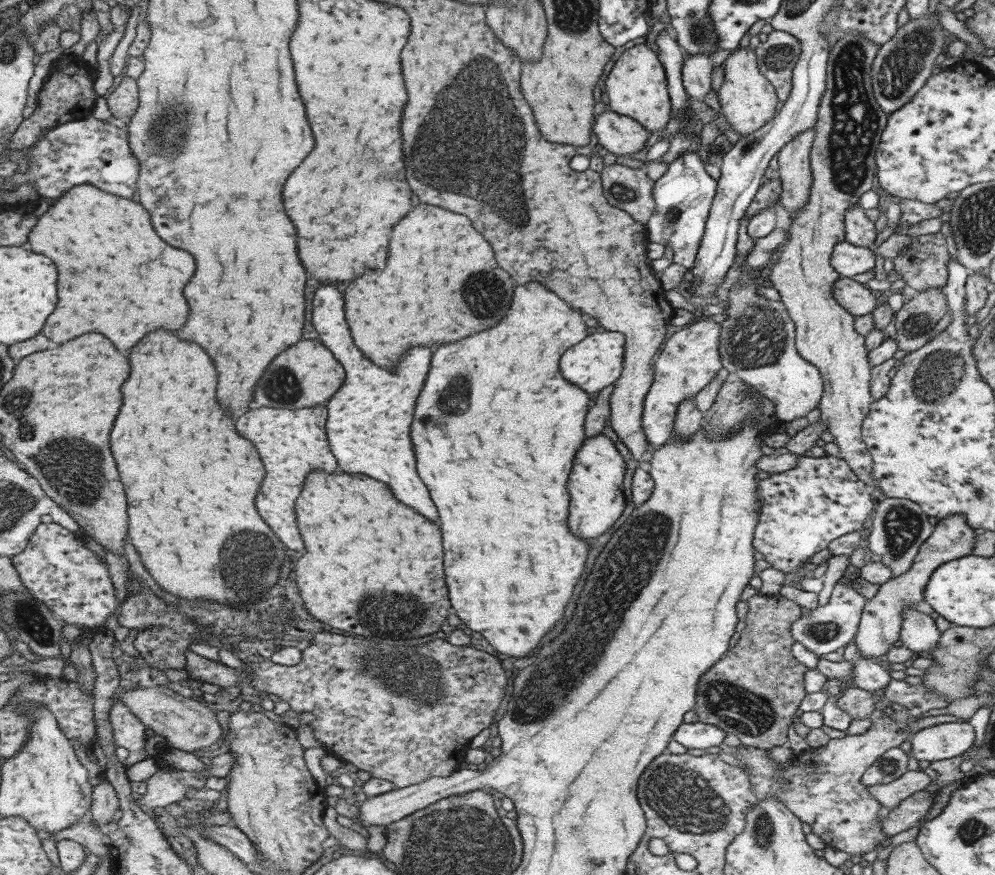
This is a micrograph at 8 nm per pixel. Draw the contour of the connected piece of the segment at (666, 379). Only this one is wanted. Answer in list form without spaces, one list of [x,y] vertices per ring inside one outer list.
[[[701,319],[683,326],[663,342],[652,358],[653,381],[643,397],[641,430],[650,444],[650,450],[667,442],[673,430],[678,404],[686,398],[694,398],[721,368],[719,362],[719,323]]]

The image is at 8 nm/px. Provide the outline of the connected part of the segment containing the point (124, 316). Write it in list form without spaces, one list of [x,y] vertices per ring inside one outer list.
[[[79,185],[75,188],[68,190],[62,197],[56,200],[57,204],[49,207],[49,212],[39,220],[37,228],[33,230],[29,242],[33,246],[33,250],[37,254],[45,254],[49,258],[53,258],[53,262],[59,266],[59,310],[55,310],[55,314],[47,320],[47,326],[43,330],[43,334],[59,344],[63,342],[69,342],[81,334],[87,334],[87,332],[101,332],[101,334],[107,334],[107,338],[111,338],[115,342],[115,346],[119,346],[119,350],[131,350],[141,338],[145,338],[149,332],[157,330],[157,328],[167,328],[167,330],[179,330],[185,326],[187,322],[187,316],[189,316],[189,304],[187,304],[187,298],[183,296],[183,290],[185,286],[189,284],[189,280],[193,278],[195,270],[197,270],[197,264],[195,264],[195,258],[193,254],[189,252],[183,252],[179,248],[173,248],[169,246],[165,240],[159,238],[159,234],[155,232],[153,224],[151,224],[151,214],[149,210],[145,210],[139,202],[133,202],[129,198],[124,196],[115,196],[115,194],[109,194],[105,190],[101,190],[98,186],[93,185]]]

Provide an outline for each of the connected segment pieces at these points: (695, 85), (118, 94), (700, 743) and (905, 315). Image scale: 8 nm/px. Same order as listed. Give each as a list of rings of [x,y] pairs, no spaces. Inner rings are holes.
[[[684,54],[680,79],[682,87],[688,96],[702,101],[705,94],[710,90],[711,73],[711,61],[707,55]]]
[[[122,75],[116,89],[108,96],[107,103],[112,117],[128,121],[138,111],[140,105],[137,81]]]
[[[683,723],[675,730],[672,740],[685,749],[704,750],[709,747],[717,747],[723,743],[725,734],[715,726],[695,723]]]
[[[939,287],[917,292],[905,302],[896,312],[893,322],[893,338],[898,350],[907,353],[917,350],[935,323],[945,316],[947,309],[947,301]]]

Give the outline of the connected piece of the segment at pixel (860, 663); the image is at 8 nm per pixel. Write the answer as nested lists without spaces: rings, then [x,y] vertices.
[[[847,643],[843,647],[843,660],[852,662],[850,676],[852,676],[852,686],[873,692],[874,690],[883,690],[889,682],[889,673],[884,671],[869,659],[864,659],[858,655],[856,644]]]

